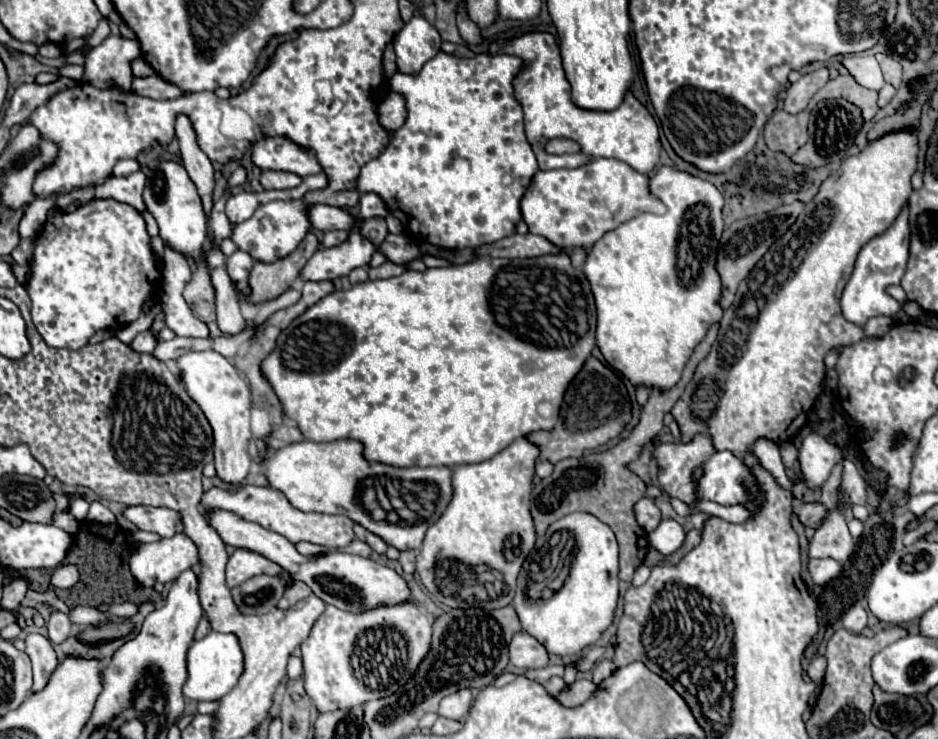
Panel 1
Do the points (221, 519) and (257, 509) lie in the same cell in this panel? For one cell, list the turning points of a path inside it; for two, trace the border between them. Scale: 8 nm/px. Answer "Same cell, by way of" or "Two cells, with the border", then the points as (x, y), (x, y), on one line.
Two cells, with the border (204, 511), (216, 510), (217, 508), (230, 510), (249, 522), (256, 522), (267, 530), (282, 534), (287, 540), (295, 544)

